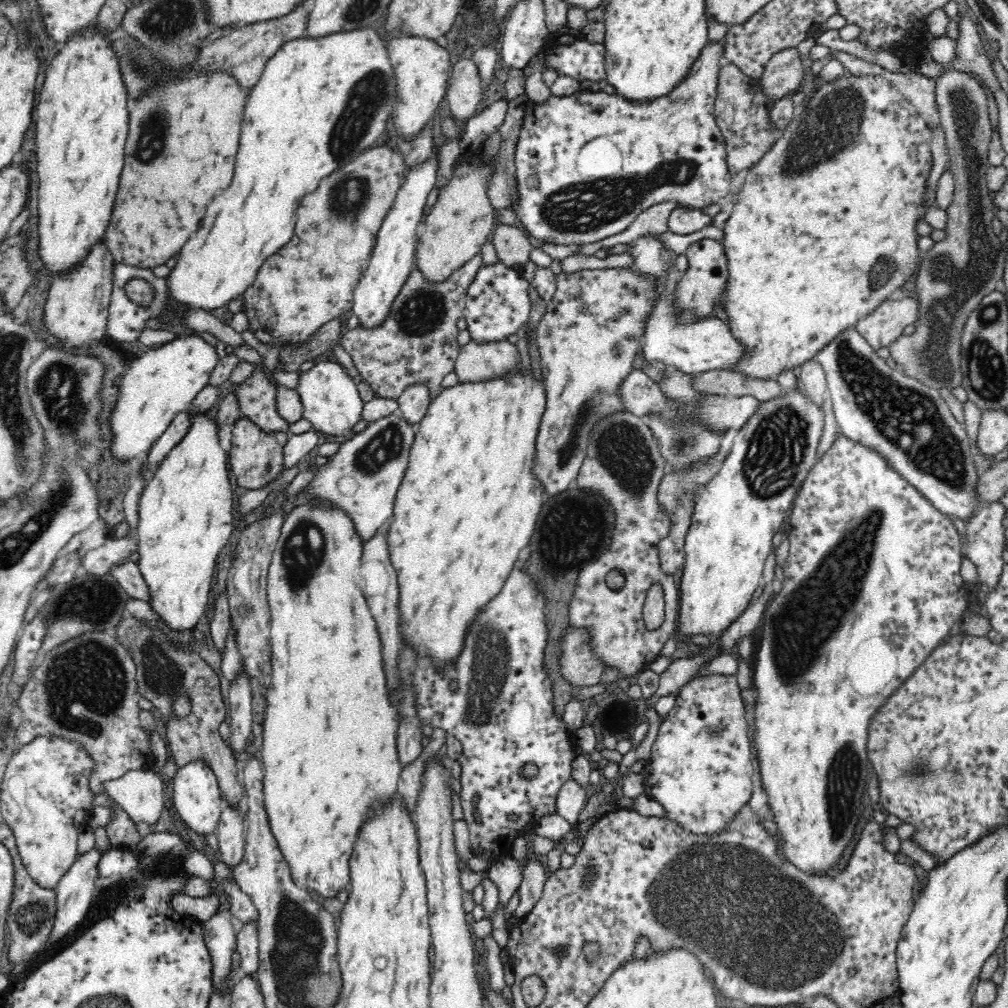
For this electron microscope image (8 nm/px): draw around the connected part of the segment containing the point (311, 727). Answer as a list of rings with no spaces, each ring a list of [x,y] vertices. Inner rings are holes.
[[[306,502],[290,510],[286,522],[282,526],[276,550],[269,560],[267,570],[267,600],[270,611],[269,631],[271,634],[271,683],[265,701],[263,721],[263,746],[261,748],[264,774],[264,804],[270,819],[272,833],[278,842],[296,882],[306,889],[310,888],[323,897],[335,897],[349,884],[348,859],[352,846],[356,842],[357,832],[366,818],[370,804],[382,802],[390,794],[396,794],[402,764],[397,749],[399,717],[396,712],[394,698],[388,688],[387,669],[382,658],[382,644],[376,619],[370,614],[367,598],[362,593],[363,573],[362,557],[364,554],[364,537],[356,529],[356,523],[344,508],[332,504],[314,504]]]

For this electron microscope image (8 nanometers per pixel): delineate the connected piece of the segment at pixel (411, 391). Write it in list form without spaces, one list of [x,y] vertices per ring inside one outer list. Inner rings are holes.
[[[426,381],[411,384],[397,398],[399,404],[398,410],[402,412],[404,417],[411,423],[418,424],[424,417],[432,402],[432,393]]]

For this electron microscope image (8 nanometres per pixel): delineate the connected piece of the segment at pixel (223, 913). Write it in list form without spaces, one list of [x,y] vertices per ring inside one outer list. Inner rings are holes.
[[[220,895],[222,908],[214,918],[204,922],[203,933],[207,939],[208,950],[212,955],[212,963],[215,966],[215,989],[224,988],[225,974],[231,963],[231,954],[236,948],[234,928],[230,923],[231,912],[227,904],[227,895]]]

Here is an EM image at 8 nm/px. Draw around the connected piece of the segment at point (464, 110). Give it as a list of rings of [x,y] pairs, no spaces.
[[[464,58],[451,66],[445,98],[454,118],[465,123],[474,116],[482,94],[482,77],[474,59]]]

